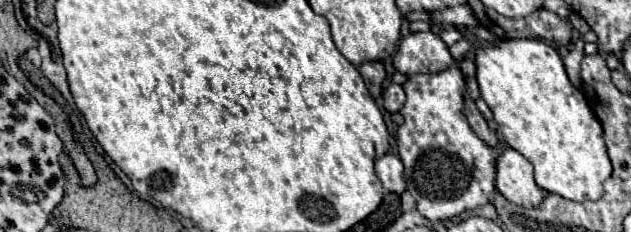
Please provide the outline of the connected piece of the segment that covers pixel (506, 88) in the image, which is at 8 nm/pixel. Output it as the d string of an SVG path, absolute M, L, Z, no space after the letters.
M517 38L503 40L495 48L479 50L475 64L481 98L491 108L503 142L507 142L535 166L537 186L573 202L599 200L603 196L603 182L611 176L611 162L603 140L603 128L589 108L585 96L569 82L561 56L541 40Z

